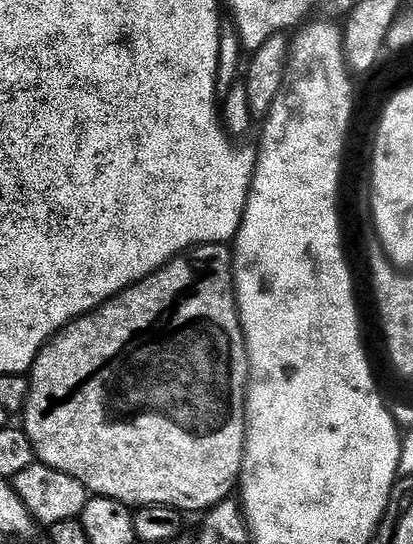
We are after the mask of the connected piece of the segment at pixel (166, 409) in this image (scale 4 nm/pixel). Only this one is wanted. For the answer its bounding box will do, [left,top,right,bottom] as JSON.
[23,244,249,512]

